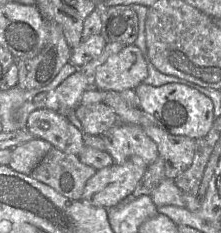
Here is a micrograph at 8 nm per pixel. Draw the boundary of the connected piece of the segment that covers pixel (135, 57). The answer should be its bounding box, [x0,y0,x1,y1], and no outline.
[92,46,147,92]

